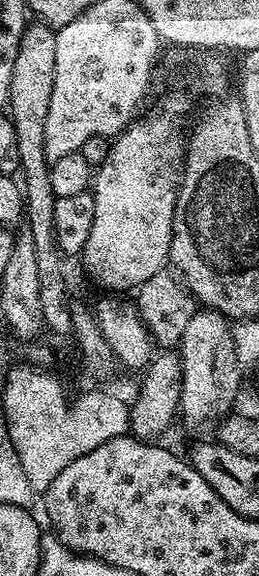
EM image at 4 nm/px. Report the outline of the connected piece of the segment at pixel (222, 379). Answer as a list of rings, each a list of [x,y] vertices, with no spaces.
[[[197,309],[194,320],[182,332],[178,353],[182,360],[182,392],[179,413],[192,426],[203,422],[219,423],[233,413],[236,397],[240,394],[242,367],[232,335],[233,323],[217,310]]]

